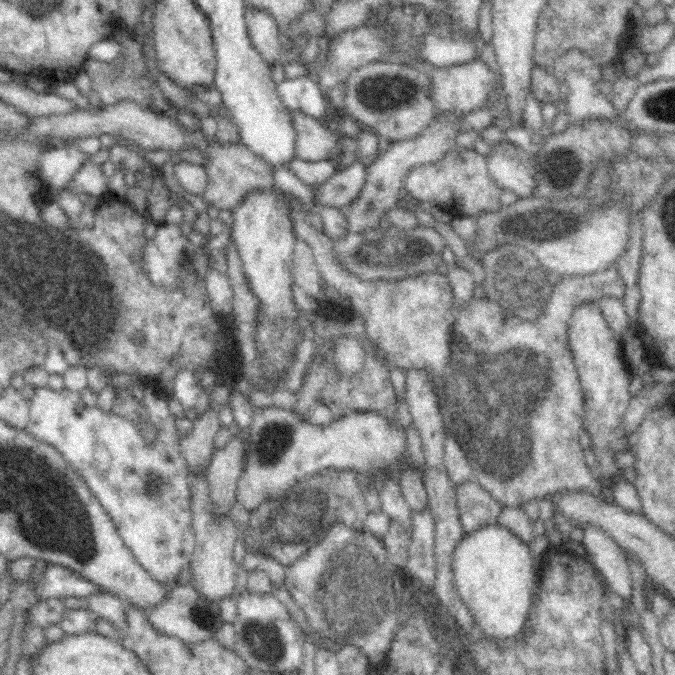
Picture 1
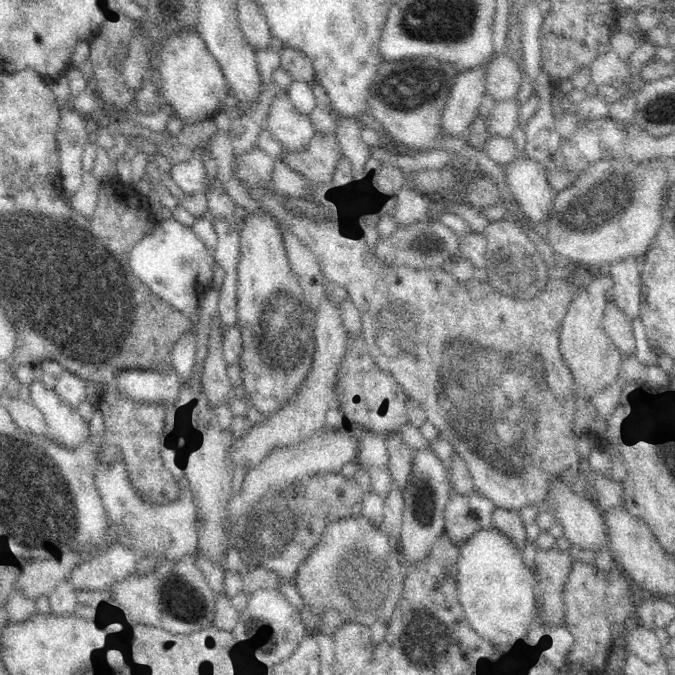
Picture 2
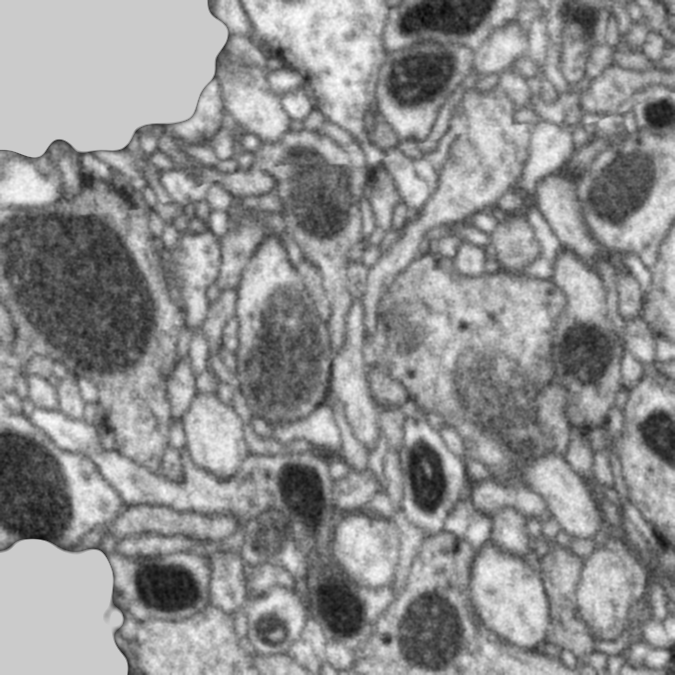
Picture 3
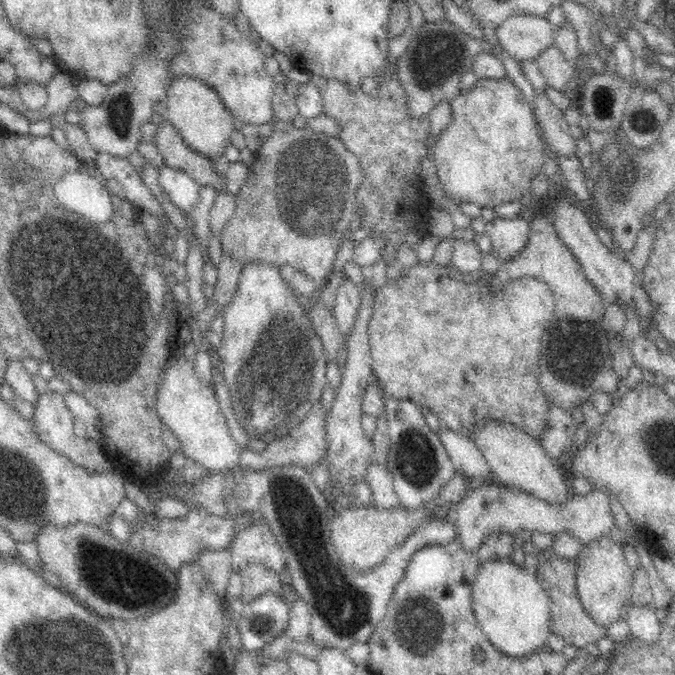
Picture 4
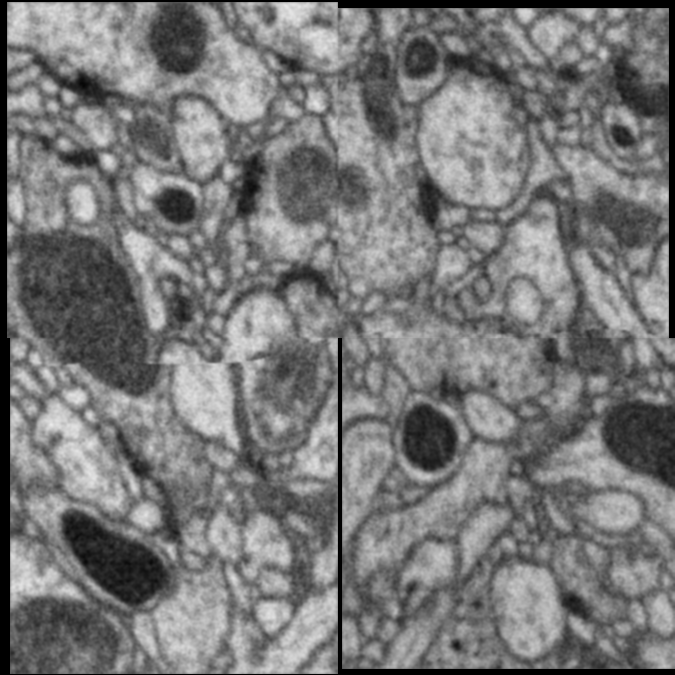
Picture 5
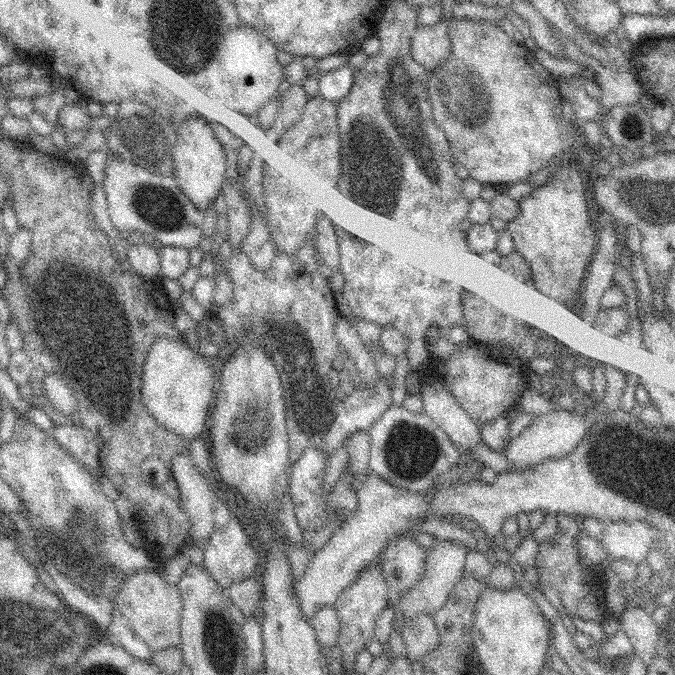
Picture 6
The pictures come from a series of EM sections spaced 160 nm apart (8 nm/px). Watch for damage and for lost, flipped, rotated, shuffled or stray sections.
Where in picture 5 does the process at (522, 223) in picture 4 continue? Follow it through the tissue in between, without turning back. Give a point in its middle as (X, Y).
(489, 238)

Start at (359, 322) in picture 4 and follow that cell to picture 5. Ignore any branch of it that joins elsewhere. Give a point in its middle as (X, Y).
(365, 453)

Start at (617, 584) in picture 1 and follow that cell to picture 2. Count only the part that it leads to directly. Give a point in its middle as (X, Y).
(584, 525)

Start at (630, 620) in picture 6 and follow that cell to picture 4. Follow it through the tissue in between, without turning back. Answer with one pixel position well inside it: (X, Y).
(645, 628)

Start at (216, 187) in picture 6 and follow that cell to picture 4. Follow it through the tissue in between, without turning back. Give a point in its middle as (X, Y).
(199, 114)

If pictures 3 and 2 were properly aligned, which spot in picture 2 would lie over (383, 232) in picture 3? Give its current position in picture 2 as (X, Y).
(375, 234)

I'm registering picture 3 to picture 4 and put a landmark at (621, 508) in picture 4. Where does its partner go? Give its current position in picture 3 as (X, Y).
(629, 506)

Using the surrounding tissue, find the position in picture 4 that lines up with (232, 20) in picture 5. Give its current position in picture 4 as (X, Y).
(235, 18)

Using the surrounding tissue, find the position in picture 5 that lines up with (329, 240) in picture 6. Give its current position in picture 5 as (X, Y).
(332, 232)

